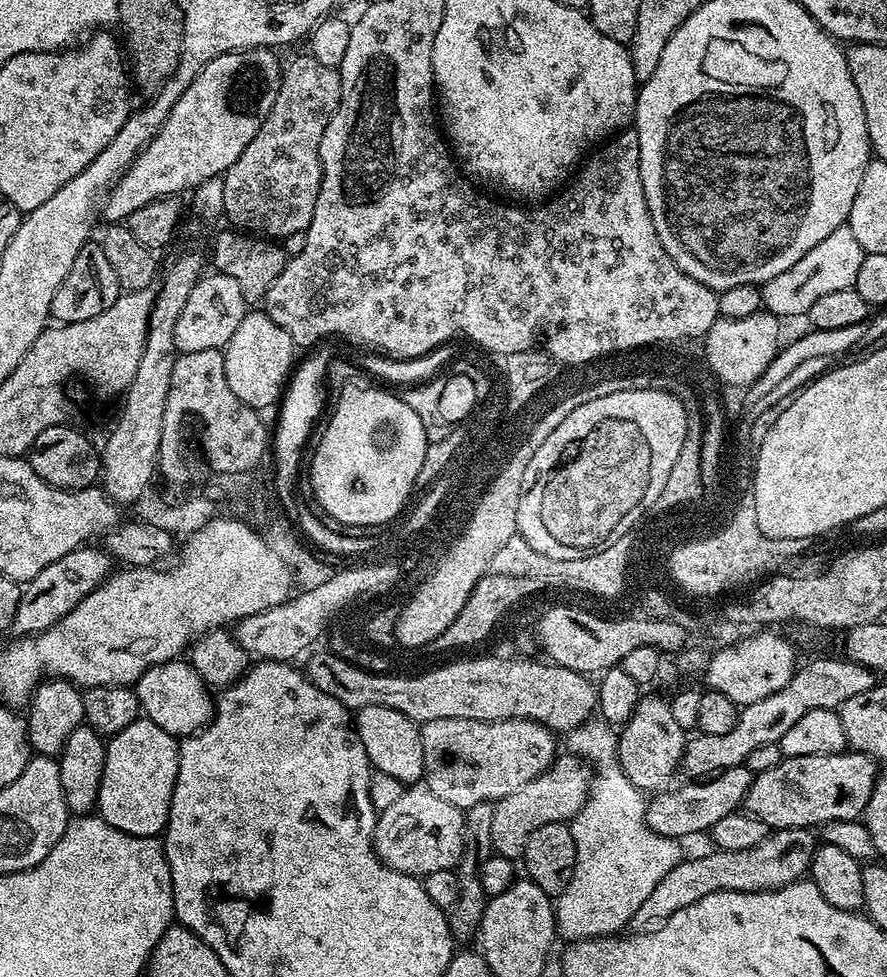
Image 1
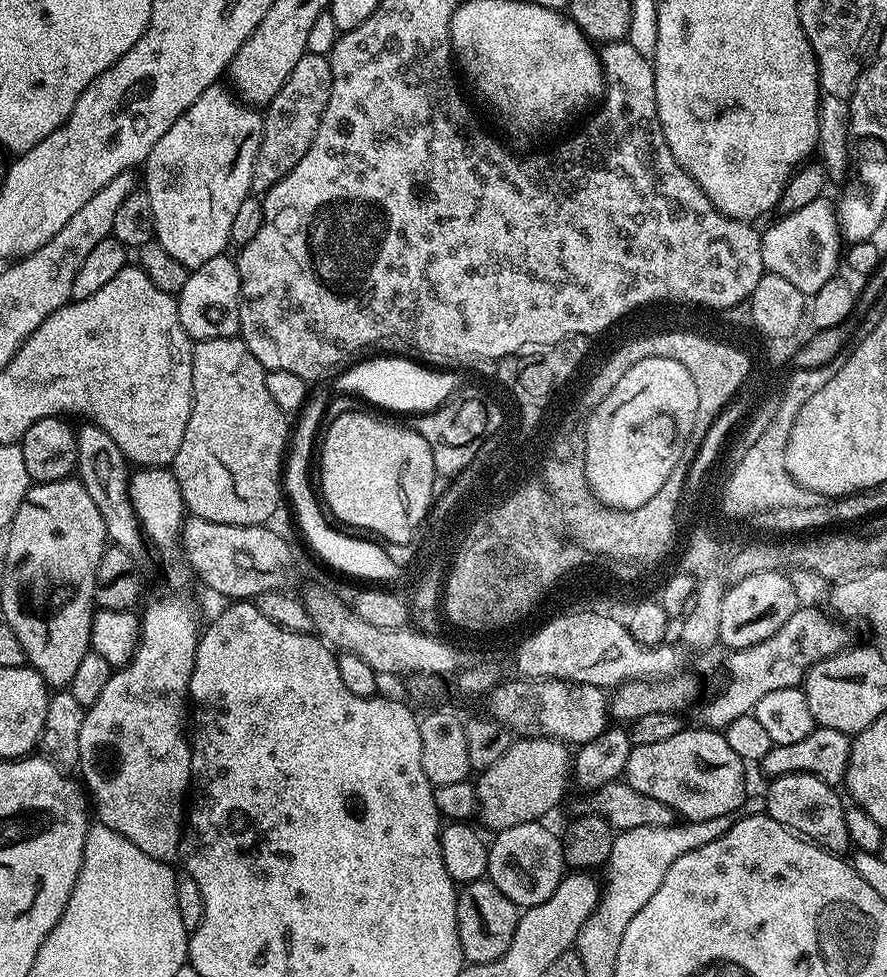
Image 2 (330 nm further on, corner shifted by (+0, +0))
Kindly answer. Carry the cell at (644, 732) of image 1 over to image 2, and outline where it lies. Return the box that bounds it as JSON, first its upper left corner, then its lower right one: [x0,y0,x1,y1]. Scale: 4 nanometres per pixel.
[626,726,746,821]

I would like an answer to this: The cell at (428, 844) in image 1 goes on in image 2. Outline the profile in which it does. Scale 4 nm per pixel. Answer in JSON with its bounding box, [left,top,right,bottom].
[475,736,570,830]

